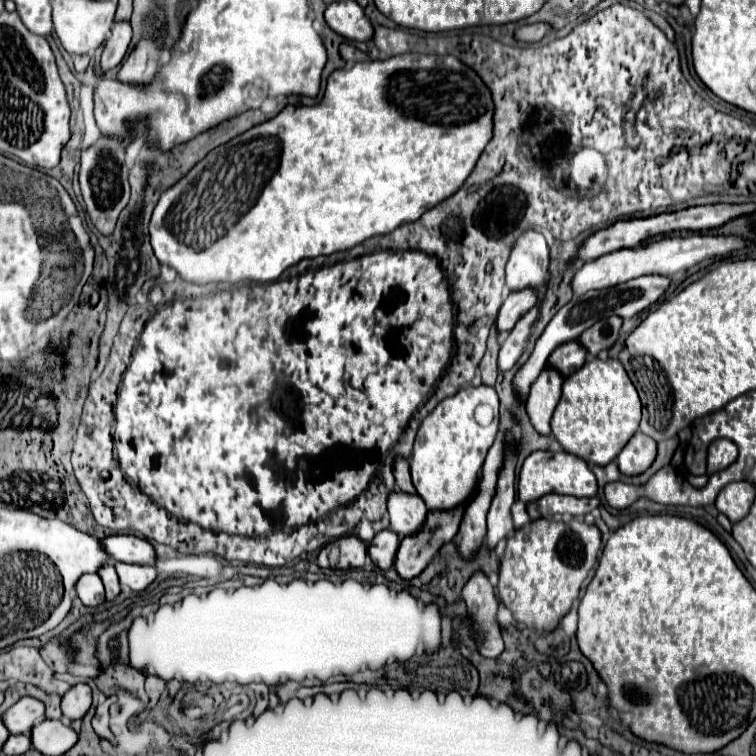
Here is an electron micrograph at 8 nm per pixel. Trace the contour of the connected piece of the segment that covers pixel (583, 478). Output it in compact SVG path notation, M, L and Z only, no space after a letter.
M534 451L526 457L522 471L520 471L520 479L518 479L518 497L524 503L532 503L536 499L540 499L542 495L548 493L560 493L560 495L574 495L574 497L594 497L598 493L598 483L596 477L590 469L590 465L566 451Z

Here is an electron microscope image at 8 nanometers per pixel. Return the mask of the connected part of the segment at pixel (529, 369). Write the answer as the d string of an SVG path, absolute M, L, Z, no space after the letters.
M648 275L648 277L638 277L638 279L632 279L632 281L620 283L620 285L610 287L610 289L588 291L588 293L584 293L582 297L572 297L572 299L552 317L552 321L548 323L548 327L544 329L544 333L542 333L540 339L536 341L536 347L534 347L530 359L528 359L528 361L520 367L520 371L514 375L512 385L514 385L516 397L518 397L520 401L526 401L526 399L528 399L528 393L530 393L532 383L538 379L538 375L540 375L542 369L546 367L548 357L552 355L552 351L554 351L558 345L578 339L582 331L586 331L588 327L592 327L596 321L600 321L600 319L604 319L604 317L618 315L618 317L622 317L622 319L628 319L628 317L638 315L640 311L644 311L646 307L650 307L660 295L664 295L664 291L668 289L668 285L670 285L670 277Z

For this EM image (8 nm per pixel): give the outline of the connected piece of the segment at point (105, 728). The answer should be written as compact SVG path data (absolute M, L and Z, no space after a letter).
M108 697L104 703L98 705L96 715L94 715L94 719L92 719L92 727L94 727L94 731L96 731L102 739L108 739L110 743L116 745L116 737L112 735L110 725L108 725L108 717L110 717L110 715L108 715L108 707L110 707L114 701L116 701L114 697Z

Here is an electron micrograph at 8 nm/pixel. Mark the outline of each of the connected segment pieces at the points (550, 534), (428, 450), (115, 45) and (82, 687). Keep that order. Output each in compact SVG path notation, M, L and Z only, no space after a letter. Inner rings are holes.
M554 519L526 523L508 537L498 569L500 599L514 613L518 623L524 623L528 629L552 631L578 597L582 581L596 563L598 549L600 529L596 525L578 519L572 519L570 523Z
M468 385L456 395L440 401L432 413L428 413L418 429L414 453L410 461L410 473L418 495L428 509L452 509L464 503L476 489L480 469L486 453L498 435L498 393L490 385ZM480 403L494 407L494 421L488 427L480 427L474 421L474 409Z
M124 21L124 23L114 23L112 33L110 33L110 37L106 39L104 49L102 49L100 71L108 71L108 69L114 69L116 65L120 65L120 61L124 59L124 55L126 55L126 51L128 51L130 39L132 39L130 23L128 23L128 21Z
M78 683L62 695L62 713L68 719L82 719L88 713L90 703L92 703L90 687L86 683Z

